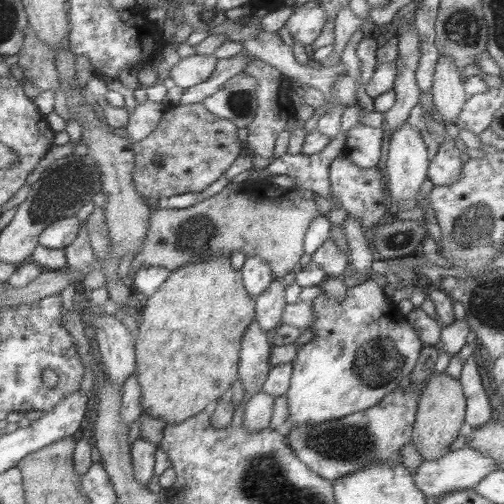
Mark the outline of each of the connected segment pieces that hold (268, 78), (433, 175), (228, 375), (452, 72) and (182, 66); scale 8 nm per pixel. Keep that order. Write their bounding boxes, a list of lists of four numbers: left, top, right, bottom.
[[245,59,297,169],[427,135,462,186],[135,254,256,424],[431,56,469,122],[169,53,217,88]]

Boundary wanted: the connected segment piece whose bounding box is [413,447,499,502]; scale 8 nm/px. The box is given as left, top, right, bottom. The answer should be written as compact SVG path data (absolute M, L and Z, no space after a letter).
M463 447L456 451L449 451L448 454L442 458L436 458L436 460L423 459L422 465L416 469L416 473L413 475L413 482L433 502L446 493L474 488L484 476L499 470L495 464L496 461L492 457L480 453L472 447Z

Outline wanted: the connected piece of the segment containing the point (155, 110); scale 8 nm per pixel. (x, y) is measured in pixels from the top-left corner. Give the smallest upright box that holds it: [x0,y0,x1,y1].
[125,99,164,142]

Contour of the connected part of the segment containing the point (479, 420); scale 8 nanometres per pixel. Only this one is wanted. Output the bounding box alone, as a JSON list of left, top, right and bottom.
[459,354,492,428]

